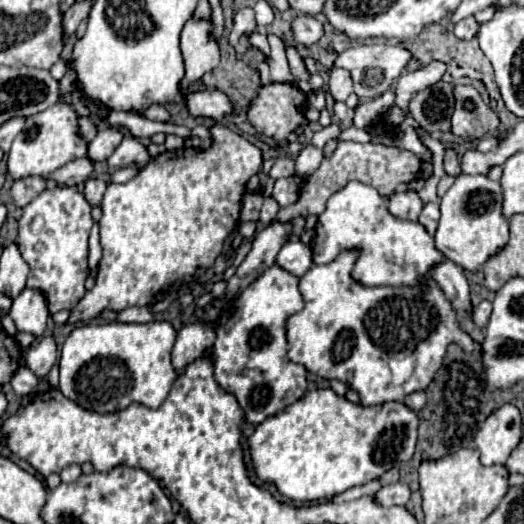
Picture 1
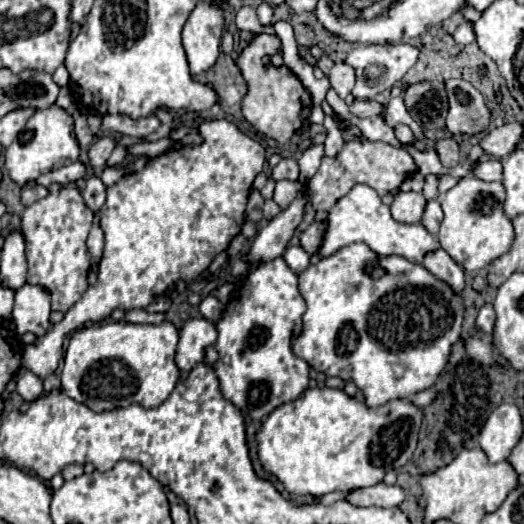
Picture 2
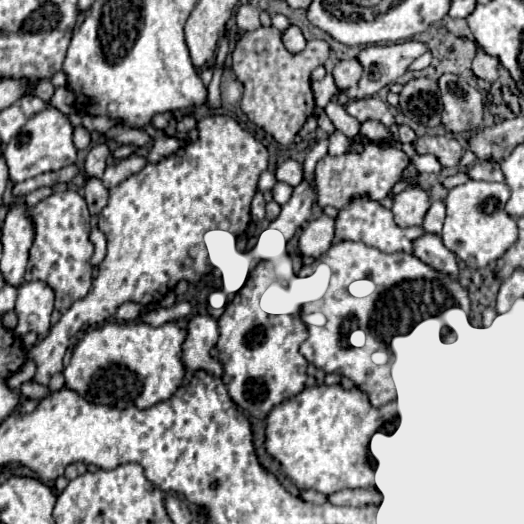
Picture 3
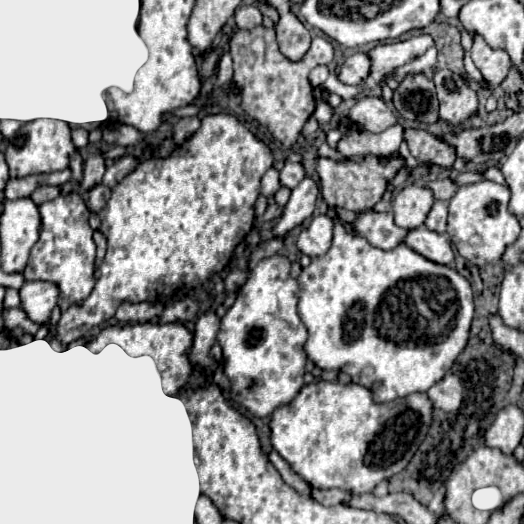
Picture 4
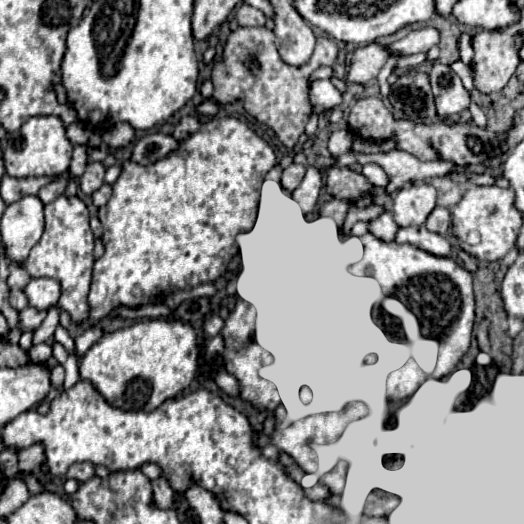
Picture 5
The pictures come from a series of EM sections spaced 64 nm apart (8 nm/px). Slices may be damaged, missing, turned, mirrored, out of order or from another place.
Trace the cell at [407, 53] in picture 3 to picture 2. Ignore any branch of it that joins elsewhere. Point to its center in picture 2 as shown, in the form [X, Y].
[379, 67]

